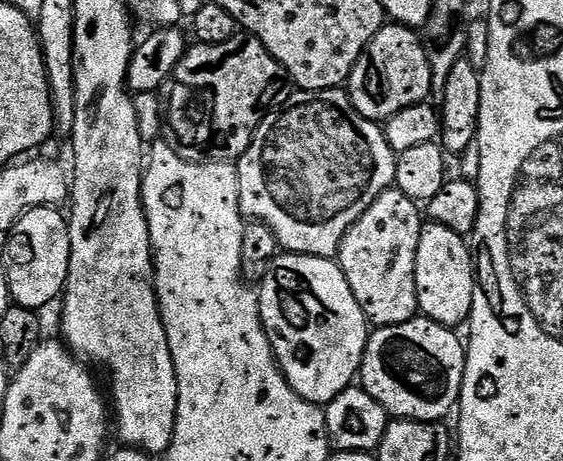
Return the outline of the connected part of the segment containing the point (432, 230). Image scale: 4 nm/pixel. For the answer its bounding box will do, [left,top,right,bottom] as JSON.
[416,224,474,327]

